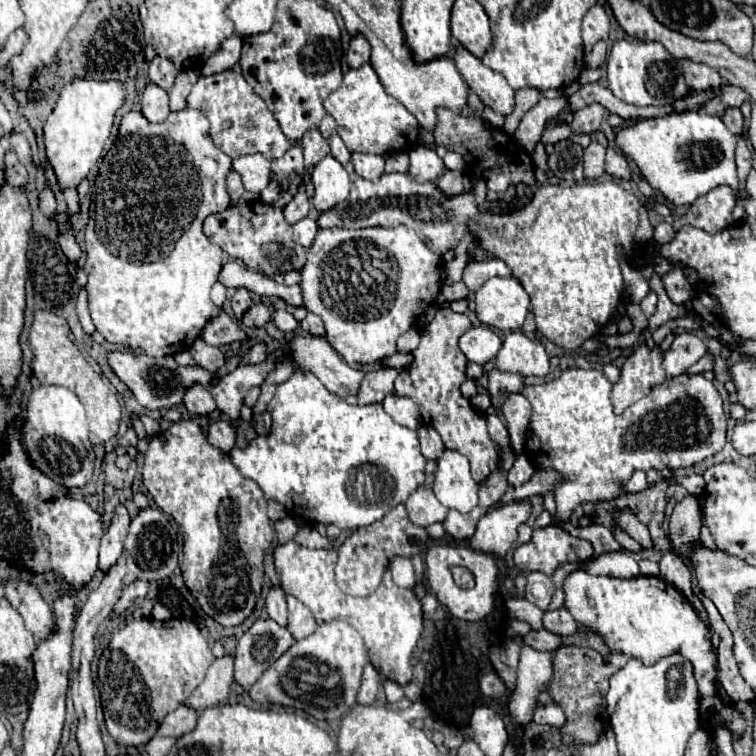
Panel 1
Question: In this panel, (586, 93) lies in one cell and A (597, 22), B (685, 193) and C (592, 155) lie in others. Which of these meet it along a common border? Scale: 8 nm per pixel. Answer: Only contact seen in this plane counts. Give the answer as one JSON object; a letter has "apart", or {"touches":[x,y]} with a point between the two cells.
{"A":"apart","B":{"touches":[652,117]},"C":"apart"}

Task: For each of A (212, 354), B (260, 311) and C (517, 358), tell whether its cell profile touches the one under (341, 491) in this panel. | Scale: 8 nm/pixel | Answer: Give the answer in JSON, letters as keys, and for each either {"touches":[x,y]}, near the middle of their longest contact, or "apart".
{"A":"apart","B":"apart","C":"apart"}

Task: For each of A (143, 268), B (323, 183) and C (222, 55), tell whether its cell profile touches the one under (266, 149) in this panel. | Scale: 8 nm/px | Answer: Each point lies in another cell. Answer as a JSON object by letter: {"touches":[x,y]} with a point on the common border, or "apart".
{"A":{"touches":[208,131]},"B":"apart","C":{"touches":[216,73]}}

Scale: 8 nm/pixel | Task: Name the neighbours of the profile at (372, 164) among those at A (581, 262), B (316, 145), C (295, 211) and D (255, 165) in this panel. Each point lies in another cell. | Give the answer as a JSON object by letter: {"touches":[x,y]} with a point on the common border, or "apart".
{"A":{"touches":[371,180]},"B":"apart","C":"apart","D":"apart"}

